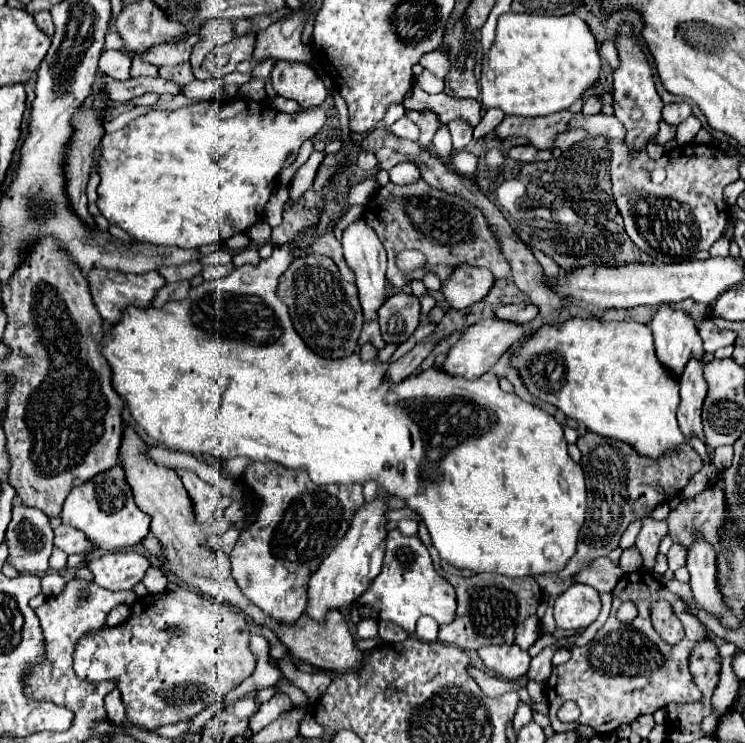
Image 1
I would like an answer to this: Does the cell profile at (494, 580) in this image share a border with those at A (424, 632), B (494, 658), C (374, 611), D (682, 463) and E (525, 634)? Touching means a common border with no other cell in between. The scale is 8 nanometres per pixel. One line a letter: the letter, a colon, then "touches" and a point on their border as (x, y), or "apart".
A: touches (437, 633)
B: touches (495, 645)
C: touches (456, 600)
D: touches (539, 584)
E: touches (520, 624)

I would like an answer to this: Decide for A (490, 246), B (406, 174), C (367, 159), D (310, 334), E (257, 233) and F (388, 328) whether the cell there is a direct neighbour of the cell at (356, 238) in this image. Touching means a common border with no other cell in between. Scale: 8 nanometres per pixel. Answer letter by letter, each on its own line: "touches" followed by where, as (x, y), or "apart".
A: touches (383, 246)
B: apart
C: apart
D: touches (359, 301)
E: apart
F: touches (380, 306)

